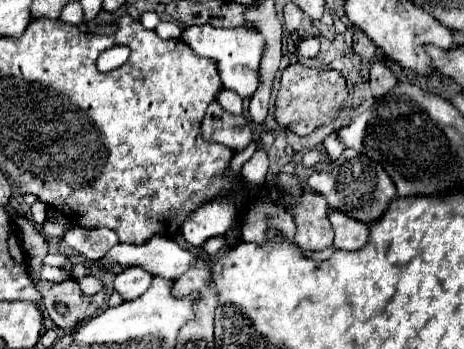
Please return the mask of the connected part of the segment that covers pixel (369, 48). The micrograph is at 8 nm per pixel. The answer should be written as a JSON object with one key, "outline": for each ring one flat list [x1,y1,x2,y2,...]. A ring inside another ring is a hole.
{"outline":[[354,30,354,52,362,58,362,62,370,62,376,56,376,46,360,30]]}

